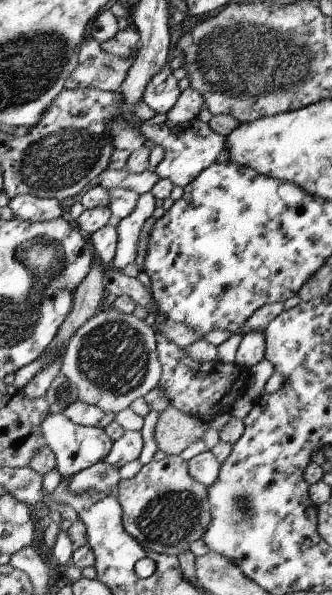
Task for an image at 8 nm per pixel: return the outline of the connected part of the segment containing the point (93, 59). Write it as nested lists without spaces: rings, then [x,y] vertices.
[[[83,39],[77,51],[77,66],[65,79],[63,88],[99,89],[115,92],[123,82],[135,56],[118,57],[101,49],[95,39]]]

